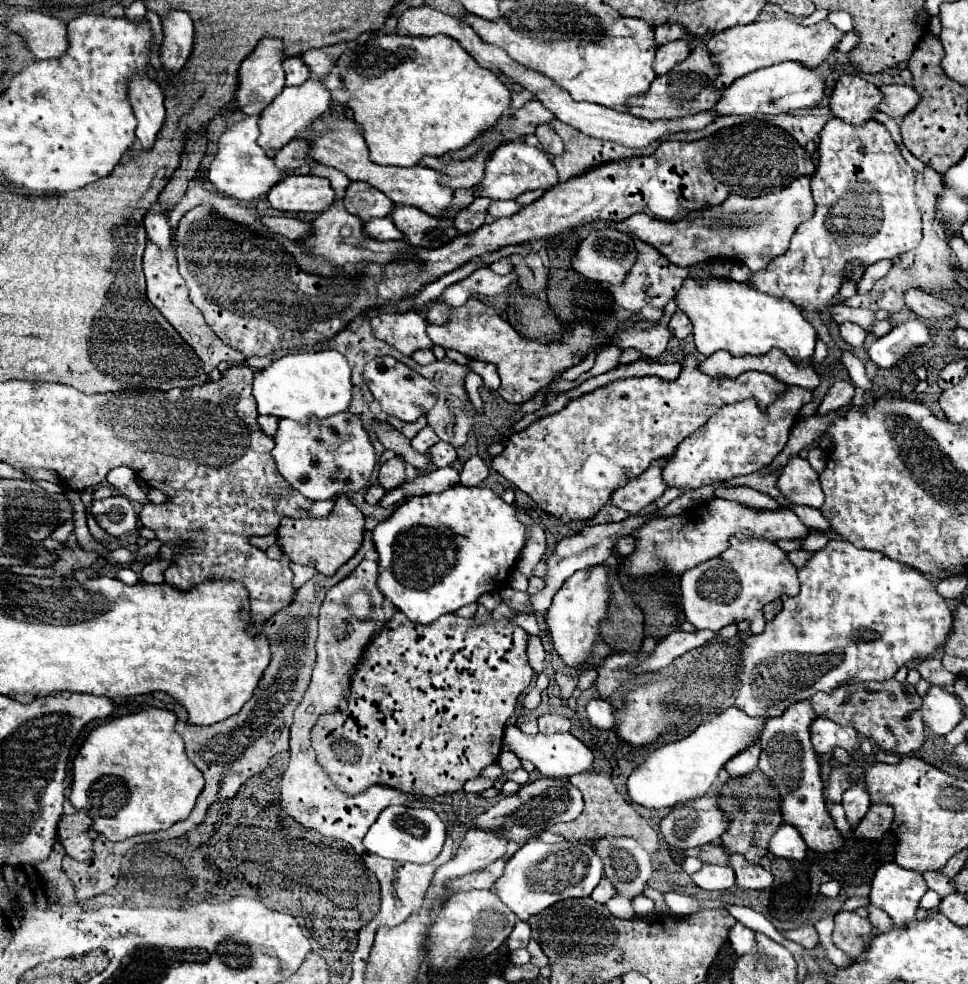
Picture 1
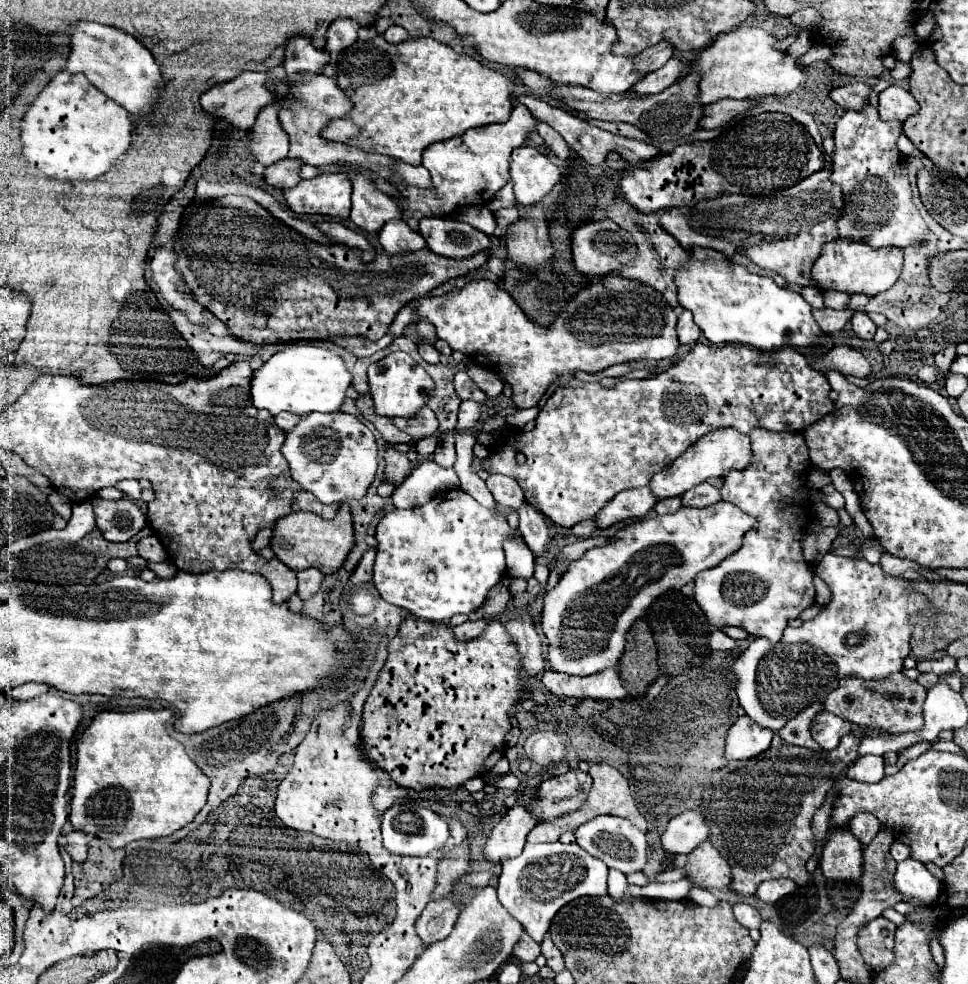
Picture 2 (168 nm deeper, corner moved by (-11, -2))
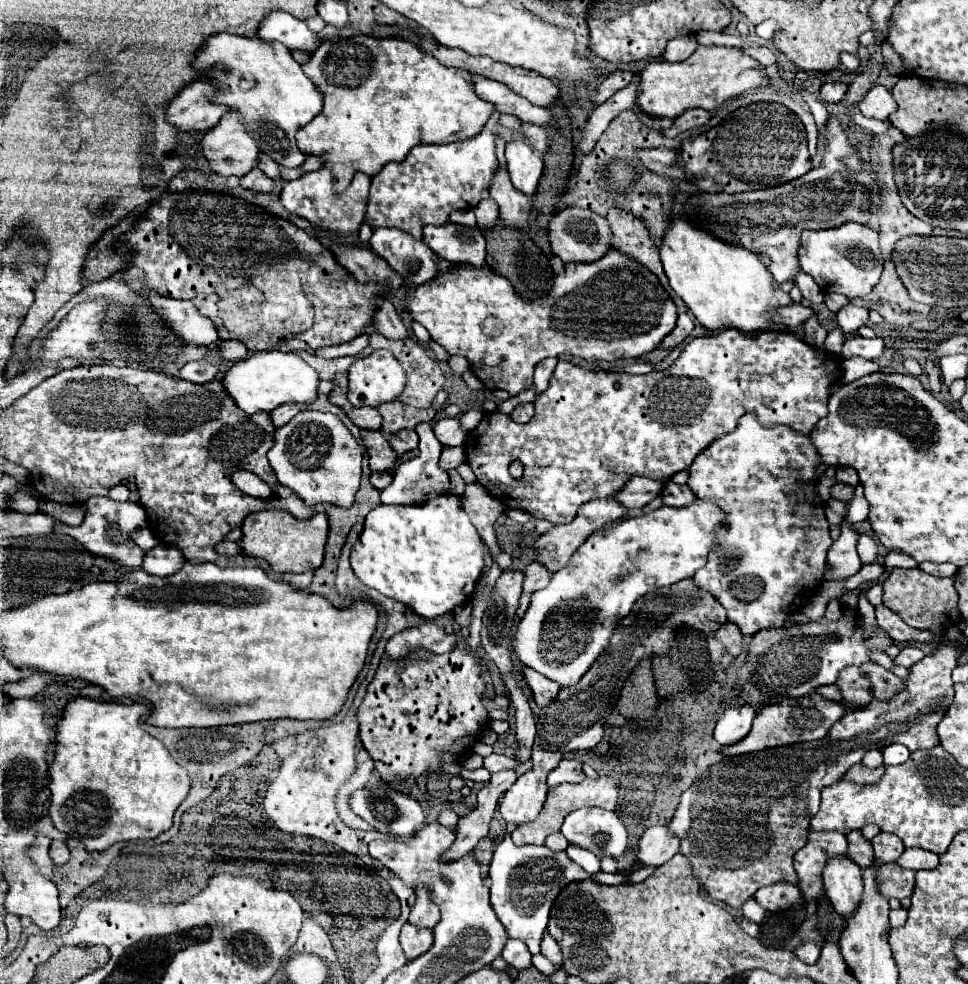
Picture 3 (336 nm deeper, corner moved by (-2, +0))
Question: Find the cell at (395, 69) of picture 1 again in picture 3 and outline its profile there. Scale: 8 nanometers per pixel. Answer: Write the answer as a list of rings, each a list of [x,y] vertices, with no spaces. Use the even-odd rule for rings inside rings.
[[[367,35],[329,39],[329,41],[323,41],[323,47],[317,47],[311,53],[309,61],[303,63],[301,67],[303,67],[305,75],[311,75],[311,79],[315,79],[315,87],[319,87],[319,91],[323,91],[323,111],[311,123],[307,123],[307,127],[299,129],[299,149],[305,155],[315,155],[315,157],[323,159],[323,167],[333,173],[335,191],[337,193],[345,191],[345,187],[351,183],[351,179],[353,179],[353,175],[357,171],[361,171],[361,173],[365,173],[369,177],[375,177],[381,171],[381,167],[387,165],[389,161],[397,161],[397,163],[403,161],[407,157],[407,153],[415,145],[423,145],[423,143],[453,143],[453,141],[459,141],[459,139],[471,139],[471,135],[477,135],[479,129],[485,127],[487,119],[493,113],[493,105],[483,101],[483,99],[479,99],[477,93],[473,91],[473,81],[471,81],[469,71],[443,67],[433,55],[423,53],[419,47],[415,47],[415,43],[405,41],[405,39],[395,39],[395,37],[393,39],[373,39],[373,37],[367,37]]]

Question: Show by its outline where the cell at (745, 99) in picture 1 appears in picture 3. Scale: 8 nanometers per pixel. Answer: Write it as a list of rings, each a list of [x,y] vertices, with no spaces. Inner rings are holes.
[[[689,109],[683,115],[679,115],[669,129],[663,129],[661,133],[663,133],[663,137],[677,137],[683,131],[705,125],[709,121],[709,117],[711,117],[711,113],[705,111],[705,109]]]

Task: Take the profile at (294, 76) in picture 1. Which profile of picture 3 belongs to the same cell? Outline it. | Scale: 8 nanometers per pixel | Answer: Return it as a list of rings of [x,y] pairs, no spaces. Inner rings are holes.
[[[283,11],[265,15],[257,29],[257,37],[263,41],[279,41],[289,49],[301,49],[307,53],[311,53],[321,43],[305,25],[305,21],[299,21]]]

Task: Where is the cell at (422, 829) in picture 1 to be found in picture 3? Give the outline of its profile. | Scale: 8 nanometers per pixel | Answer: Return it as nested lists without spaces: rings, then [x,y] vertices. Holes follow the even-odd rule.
[[[381,787],[357,789],[349,799],[349,809],[355,815],[359,815],[361,819],[365,819],[379,833],[387,833],[387,835],[395,835],[395,837],[405,837],[405,839],[413,837],[425,825],[423,809],[415,799],[411,799],[409,795],[397,793],[397,791],[381,793]]]

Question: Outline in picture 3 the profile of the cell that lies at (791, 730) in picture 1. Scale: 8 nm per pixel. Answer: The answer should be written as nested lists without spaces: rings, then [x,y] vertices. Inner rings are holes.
[[[847,857],[831,859],[823,871],[825,891],[831,899],[835,911],[847,921],[855,915],[859,899],[863,895],[863,875],[861,869]]]

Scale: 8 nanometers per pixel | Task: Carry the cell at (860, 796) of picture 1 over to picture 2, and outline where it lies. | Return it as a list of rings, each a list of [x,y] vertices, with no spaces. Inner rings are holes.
[[[858,813],[858,817],[852,817],[850,821],[850,831],[858,837],[862,845],[868,845],[874,835],[880,829],[880,821],[872,813]]]

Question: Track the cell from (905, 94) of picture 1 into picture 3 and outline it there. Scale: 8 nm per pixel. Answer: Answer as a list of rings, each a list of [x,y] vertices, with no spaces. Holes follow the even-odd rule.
[[[873,85],[867,95],[859,101],[859,109],[865,117],[873,119],[887,119],[891,113],[895,113],[897,103],[891,95],[891,91],[883,85]]]

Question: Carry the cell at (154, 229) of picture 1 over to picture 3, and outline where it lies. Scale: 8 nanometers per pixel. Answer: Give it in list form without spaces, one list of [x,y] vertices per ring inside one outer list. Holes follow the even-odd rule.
[[[147,291],[151,305],[165,317],[171,329],[191,345],[211,345],[219,339],[211,319],[203,317],[189,301],[159,297],[155,291]]]

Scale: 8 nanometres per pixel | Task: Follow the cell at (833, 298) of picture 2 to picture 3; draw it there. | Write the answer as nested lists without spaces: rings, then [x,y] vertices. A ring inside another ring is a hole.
[[[673,209],[669,211],[669,225],[659,253],[669,285],[693,311],[697,321],[711,331],[737,327],[745,333],[757,333],[773,325],[771,315],[777,307],[791,305],[791,297],[775,287],[771,273],[755,253],[723,243],[715,235],[699,231],[699,227],[691,227]]]

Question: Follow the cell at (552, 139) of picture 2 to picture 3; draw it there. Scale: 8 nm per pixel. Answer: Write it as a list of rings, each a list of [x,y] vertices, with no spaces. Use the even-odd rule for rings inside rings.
[[[523,123],[521,125],[521,131],[523,131],[523,135],[525,135],[525,139],[531,143],[531,147],[533,149],[537,149],[539,153],[545,153],[547,151],[547,133],[545,133],[545,129],[543,127],[539,127],[539,125],[533,125],[533,123]]]

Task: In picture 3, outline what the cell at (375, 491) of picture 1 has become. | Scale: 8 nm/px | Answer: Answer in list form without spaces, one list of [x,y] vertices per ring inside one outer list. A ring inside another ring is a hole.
[[[371,473],[371,483],[373,483],[373,487],[377,489],[377,491],[383,491],[389,483],[391,483],[391,473]]]

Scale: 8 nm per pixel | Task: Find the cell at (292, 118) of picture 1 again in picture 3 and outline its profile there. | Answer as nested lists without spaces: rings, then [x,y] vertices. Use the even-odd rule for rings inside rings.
[[[229,111],[201,139],[201,151],[213,173],[223,177],[243,177],[257,165],[259,147],[247,135],[237,111]]]

